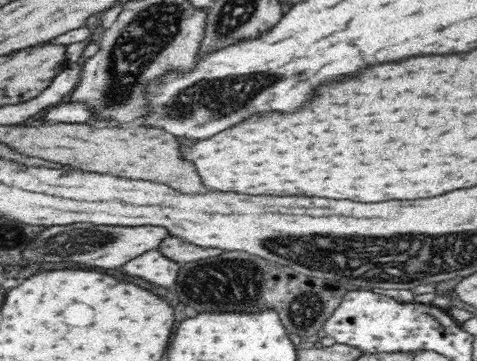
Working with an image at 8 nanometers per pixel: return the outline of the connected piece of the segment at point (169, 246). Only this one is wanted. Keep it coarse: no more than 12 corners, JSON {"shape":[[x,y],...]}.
{"shape":[[170,234],[158,251],[179,264],[212,258],[219,248],[202,248]]}

